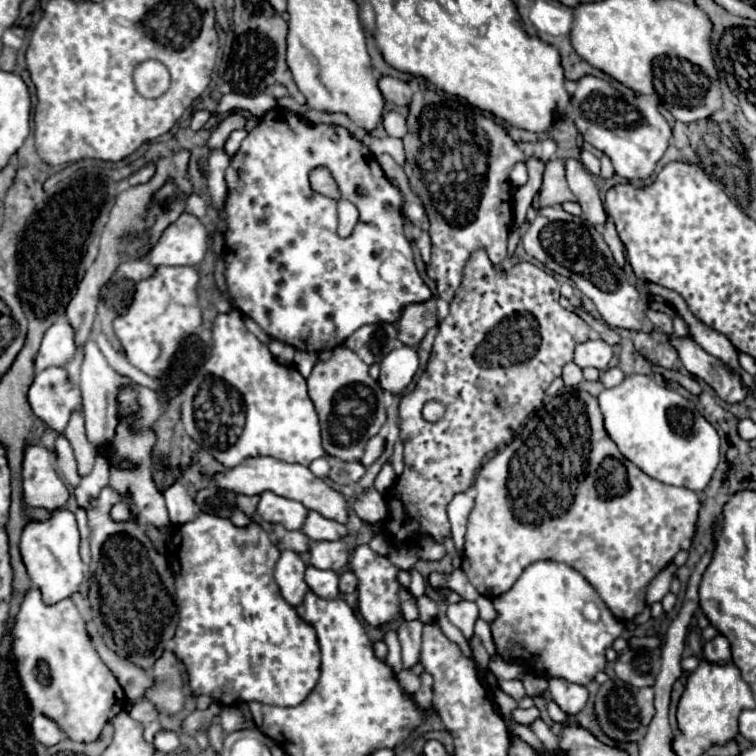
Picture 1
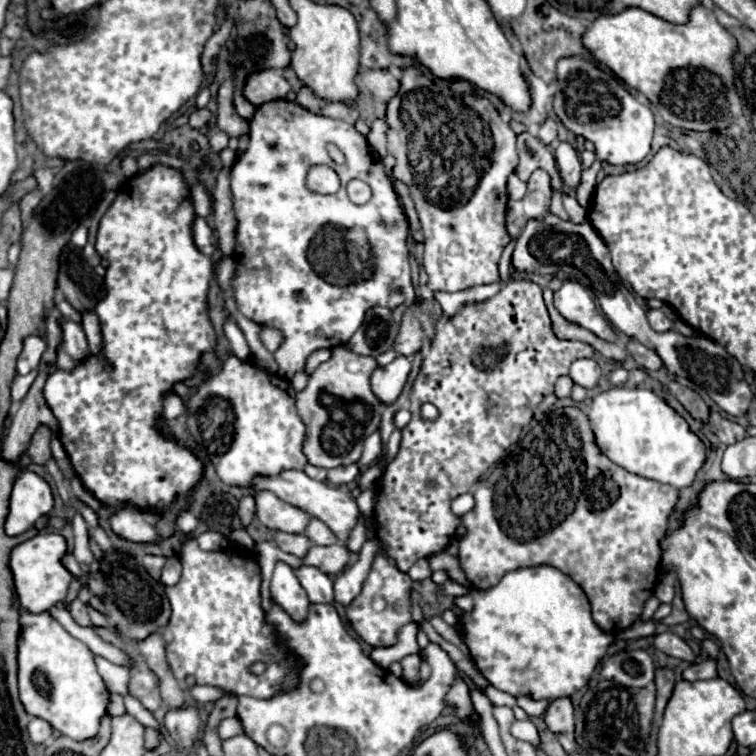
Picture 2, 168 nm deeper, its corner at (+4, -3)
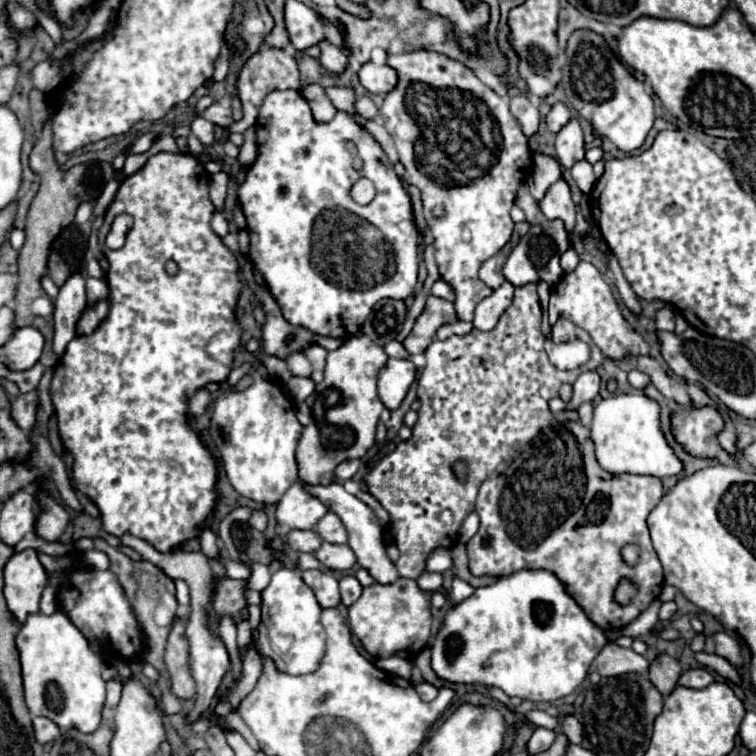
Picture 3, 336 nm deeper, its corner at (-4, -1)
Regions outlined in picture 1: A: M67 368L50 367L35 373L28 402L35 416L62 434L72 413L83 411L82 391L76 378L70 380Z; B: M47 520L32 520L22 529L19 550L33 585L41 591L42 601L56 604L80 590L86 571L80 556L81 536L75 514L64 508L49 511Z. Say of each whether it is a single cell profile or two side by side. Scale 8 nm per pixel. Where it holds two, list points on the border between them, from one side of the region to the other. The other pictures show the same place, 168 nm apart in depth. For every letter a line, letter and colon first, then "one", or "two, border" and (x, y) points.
A: one
B: one

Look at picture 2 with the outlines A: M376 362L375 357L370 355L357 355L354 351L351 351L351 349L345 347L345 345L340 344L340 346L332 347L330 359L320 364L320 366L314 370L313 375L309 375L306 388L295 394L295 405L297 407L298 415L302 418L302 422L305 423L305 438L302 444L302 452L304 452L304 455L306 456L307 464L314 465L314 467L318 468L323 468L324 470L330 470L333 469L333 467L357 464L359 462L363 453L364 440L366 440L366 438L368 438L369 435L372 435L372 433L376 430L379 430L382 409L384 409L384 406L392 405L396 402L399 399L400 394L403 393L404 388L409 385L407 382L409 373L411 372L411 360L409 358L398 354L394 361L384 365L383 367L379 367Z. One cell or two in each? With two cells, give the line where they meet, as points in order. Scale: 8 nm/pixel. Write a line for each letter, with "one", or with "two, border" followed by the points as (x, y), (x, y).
A: two, border (378, 367), (371, 373), (370, 388), (384, 405)

